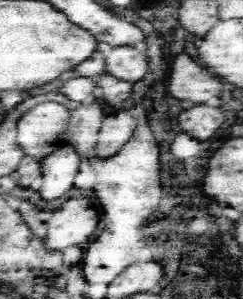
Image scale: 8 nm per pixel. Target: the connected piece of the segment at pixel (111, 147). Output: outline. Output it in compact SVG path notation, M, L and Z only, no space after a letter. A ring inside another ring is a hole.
M118 109L116 113L108 115L102 123L102 129L98 133L98 143L96 143L96 153L100 157L110 157L114 153L118 153L118 149L132 139L134 129L136 127L136 119L124 111Z

